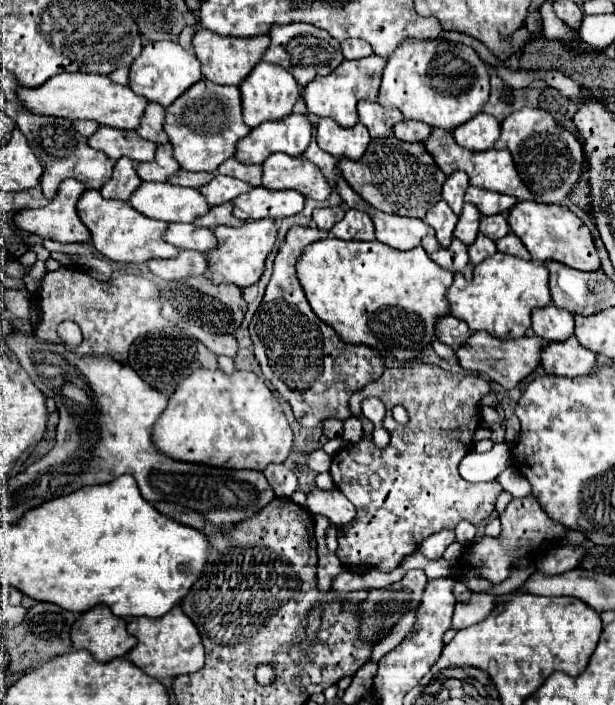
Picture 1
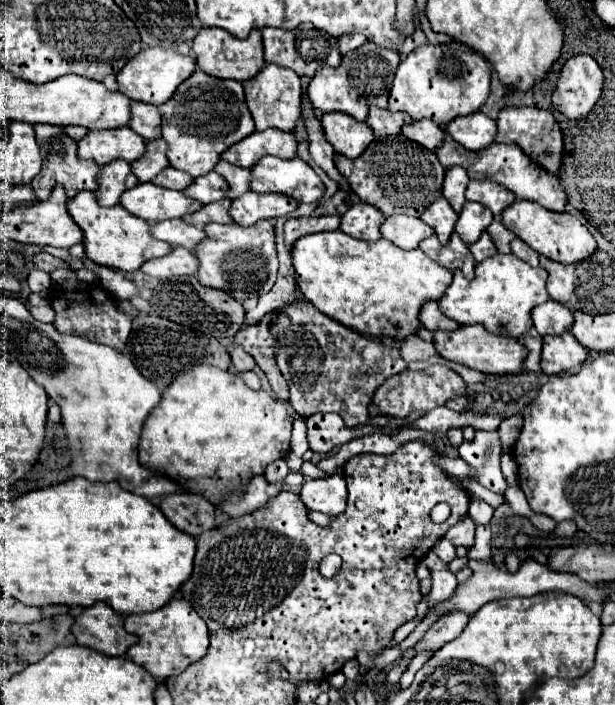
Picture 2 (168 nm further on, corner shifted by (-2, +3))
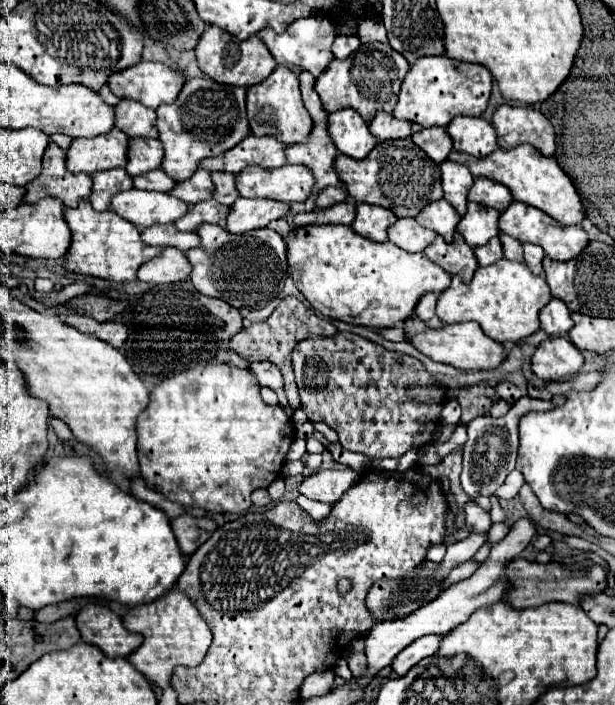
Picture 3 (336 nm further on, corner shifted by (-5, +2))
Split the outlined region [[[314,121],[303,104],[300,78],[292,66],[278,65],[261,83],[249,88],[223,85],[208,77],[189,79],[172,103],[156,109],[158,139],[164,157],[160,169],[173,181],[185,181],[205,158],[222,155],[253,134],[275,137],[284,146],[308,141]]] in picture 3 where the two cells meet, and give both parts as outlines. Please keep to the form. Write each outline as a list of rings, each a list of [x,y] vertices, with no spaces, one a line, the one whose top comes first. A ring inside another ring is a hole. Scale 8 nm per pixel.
[[[278,65],[261,83],[246,88],[246,114],[251,134],[275,137],[284,146],[308,141],[314,121],[303,104],[300,78],[292,66]]]
[[[208,77],[189,79],[172,103],[156,109],[158,139],[164,157],[160,169],[173,181],[185,181],[205,158],[222,155],[251,134],[246,114],[246,88],[216,83]]]

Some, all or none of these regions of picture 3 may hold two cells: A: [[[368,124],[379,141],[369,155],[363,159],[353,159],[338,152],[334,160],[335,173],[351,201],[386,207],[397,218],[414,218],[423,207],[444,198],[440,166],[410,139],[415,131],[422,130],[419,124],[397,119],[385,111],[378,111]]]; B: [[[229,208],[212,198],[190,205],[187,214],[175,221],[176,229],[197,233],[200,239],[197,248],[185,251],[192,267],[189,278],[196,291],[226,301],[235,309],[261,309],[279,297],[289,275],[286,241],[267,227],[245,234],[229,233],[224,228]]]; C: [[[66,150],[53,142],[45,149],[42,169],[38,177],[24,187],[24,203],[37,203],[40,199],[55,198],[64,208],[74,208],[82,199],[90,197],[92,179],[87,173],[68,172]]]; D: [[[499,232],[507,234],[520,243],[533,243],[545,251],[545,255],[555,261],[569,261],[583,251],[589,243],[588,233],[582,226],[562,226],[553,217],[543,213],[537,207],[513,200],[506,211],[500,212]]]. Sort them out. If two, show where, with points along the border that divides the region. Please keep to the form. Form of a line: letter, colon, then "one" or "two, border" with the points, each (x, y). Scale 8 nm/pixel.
A: two, border (409, 138), (394, 138), (379, 141)
B: two, border (223, 227), (216, 223), (207, 222), (201, 223), (194, 231)
C: one
D: one

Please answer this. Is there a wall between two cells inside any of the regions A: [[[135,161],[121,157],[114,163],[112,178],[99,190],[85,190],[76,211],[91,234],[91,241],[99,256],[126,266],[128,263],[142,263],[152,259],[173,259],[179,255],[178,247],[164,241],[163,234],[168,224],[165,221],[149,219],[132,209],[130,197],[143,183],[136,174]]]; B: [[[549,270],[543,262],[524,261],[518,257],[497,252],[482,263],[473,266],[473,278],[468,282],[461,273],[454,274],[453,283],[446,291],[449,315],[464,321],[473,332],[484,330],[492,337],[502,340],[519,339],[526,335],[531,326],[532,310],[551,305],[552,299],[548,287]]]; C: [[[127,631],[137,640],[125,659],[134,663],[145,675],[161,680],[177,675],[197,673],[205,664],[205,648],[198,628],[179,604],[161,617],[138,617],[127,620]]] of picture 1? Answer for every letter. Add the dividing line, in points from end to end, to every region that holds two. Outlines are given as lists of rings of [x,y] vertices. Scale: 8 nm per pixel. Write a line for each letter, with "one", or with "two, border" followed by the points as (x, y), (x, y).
A: two, border (99, 190), (99, 193), (104, 198), (128, 201)
B: one
C: one

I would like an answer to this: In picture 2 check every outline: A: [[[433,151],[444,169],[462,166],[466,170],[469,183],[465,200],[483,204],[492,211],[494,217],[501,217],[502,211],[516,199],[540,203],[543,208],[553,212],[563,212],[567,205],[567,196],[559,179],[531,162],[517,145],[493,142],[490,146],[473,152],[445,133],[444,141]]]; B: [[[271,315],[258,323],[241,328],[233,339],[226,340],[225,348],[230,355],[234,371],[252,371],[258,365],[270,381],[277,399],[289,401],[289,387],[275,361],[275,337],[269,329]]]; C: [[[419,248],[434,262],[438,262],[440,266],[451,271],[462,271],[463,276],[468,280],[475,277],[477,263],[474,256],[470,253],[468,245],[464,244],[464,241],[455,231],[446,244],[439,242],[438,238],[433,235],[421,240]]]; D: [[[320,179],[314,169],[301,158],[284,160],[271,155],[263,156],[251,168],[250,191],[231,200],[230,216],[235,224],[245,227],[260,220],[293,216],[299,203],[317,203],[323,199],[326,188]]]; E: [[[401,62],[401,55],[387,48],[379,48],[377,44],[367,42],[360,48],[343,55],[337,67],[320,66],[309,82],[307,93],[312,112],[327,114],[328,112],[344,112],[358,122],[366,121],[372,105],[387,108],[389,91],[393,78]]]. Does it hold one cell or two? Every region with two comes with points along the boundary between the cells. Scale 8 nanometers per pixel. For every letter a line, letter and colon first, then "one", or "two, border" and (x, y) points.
A: two, border (469, 179), (489, 179), (506, 187), (517, 198)
B: two, border (232, 340), (236, 341), (253, 358), (256, 364)
C: one
D: two, border (250, 190), (280, 192), (291, 196), (299, 202)
E: one

